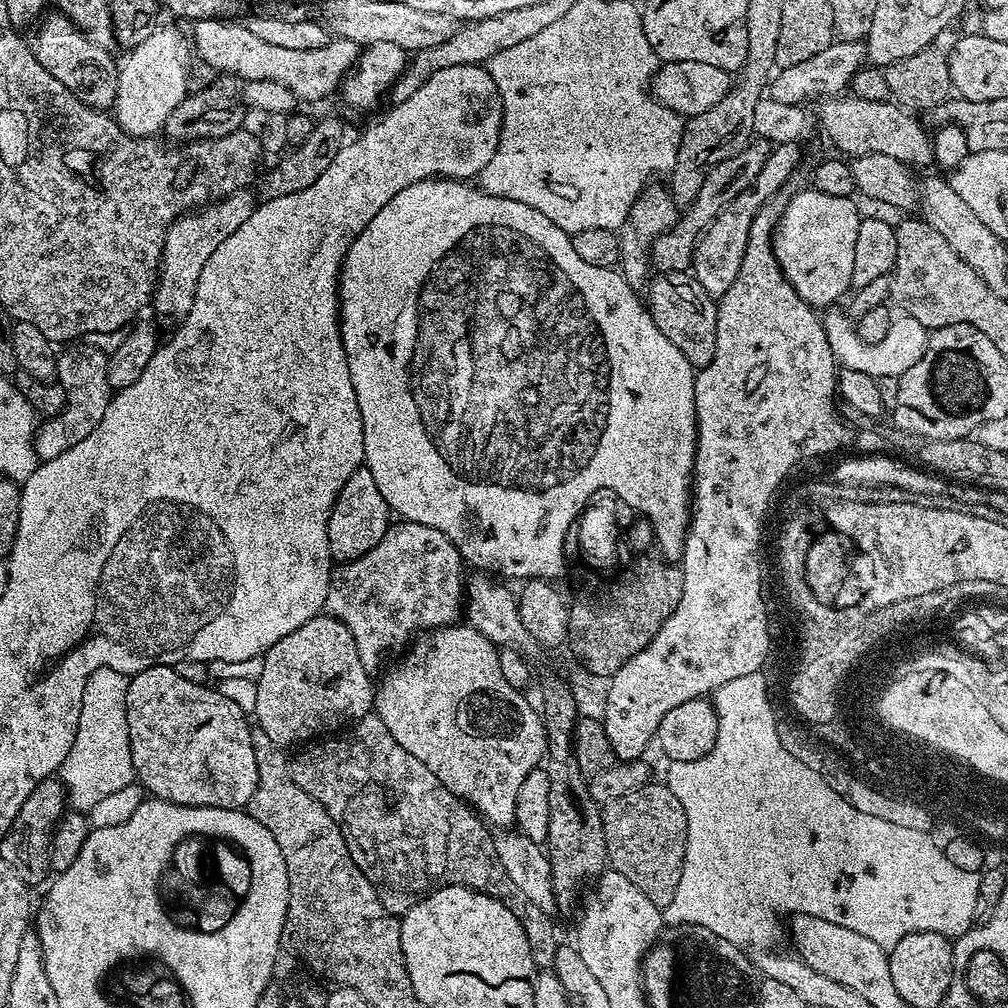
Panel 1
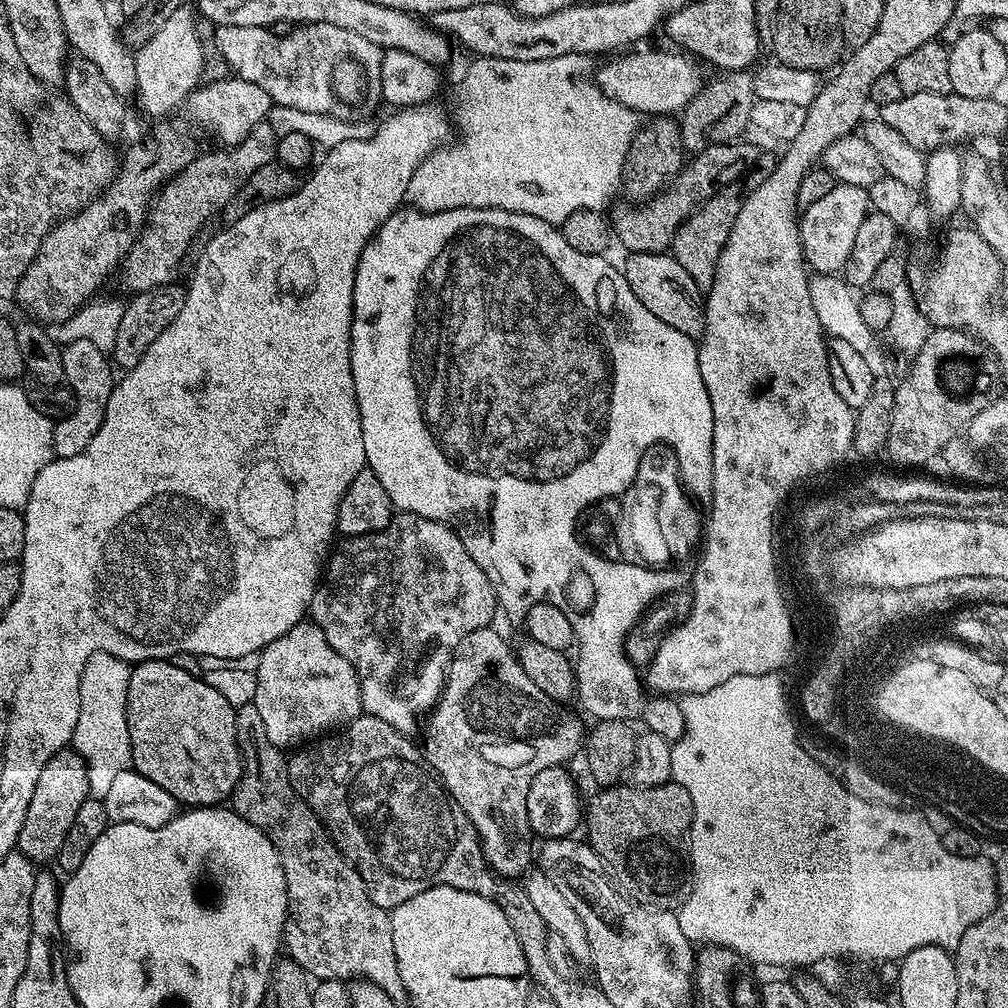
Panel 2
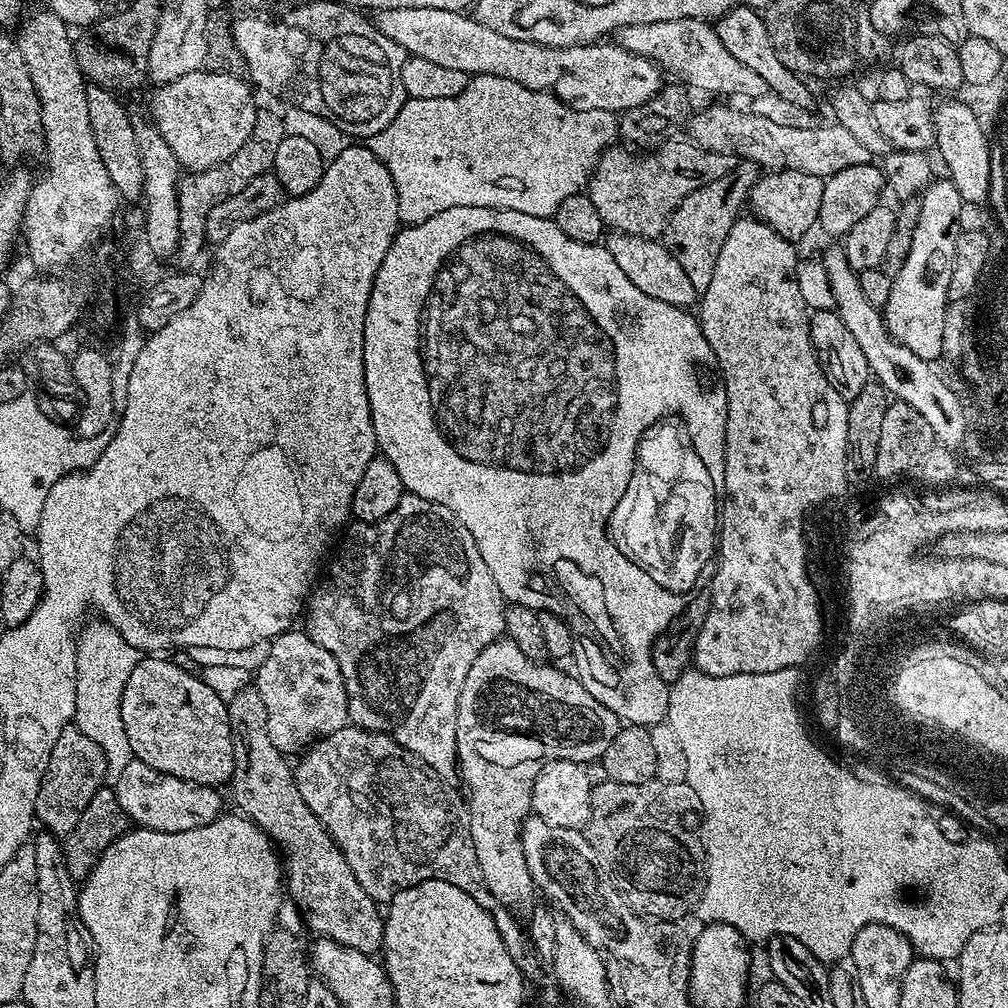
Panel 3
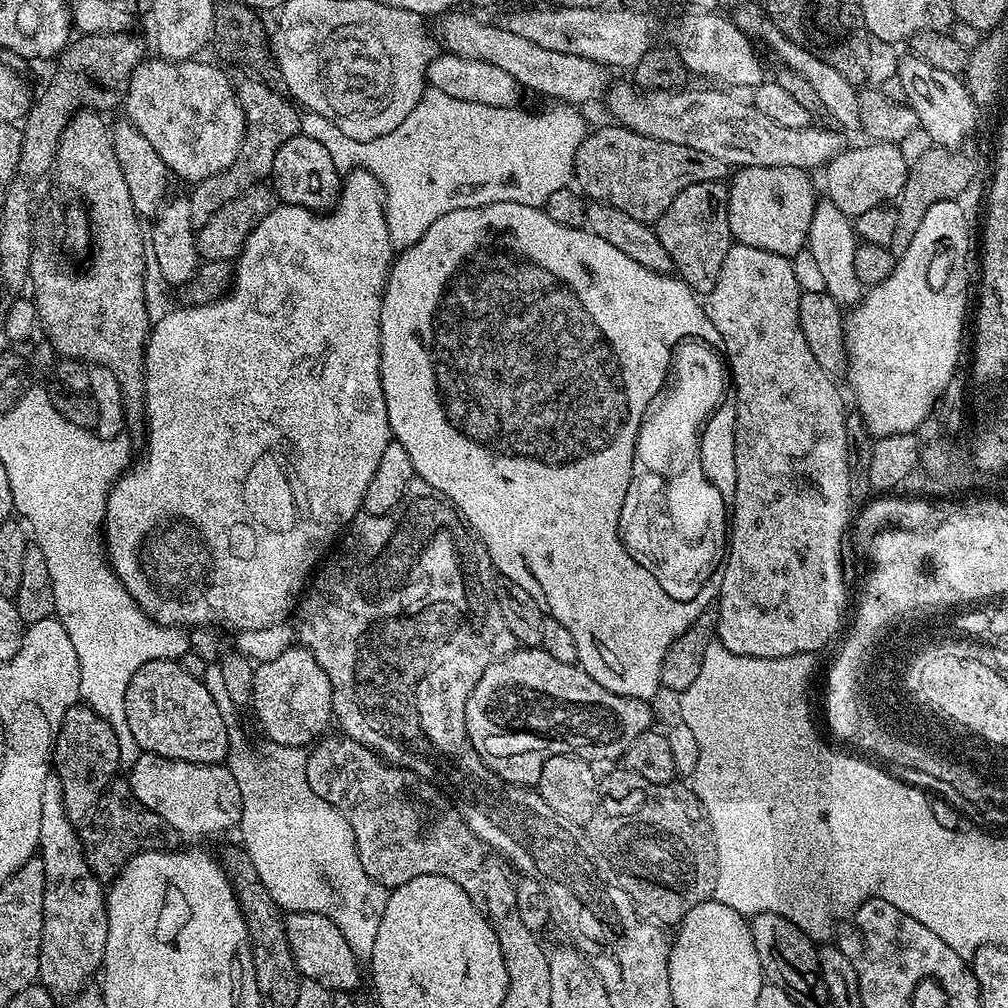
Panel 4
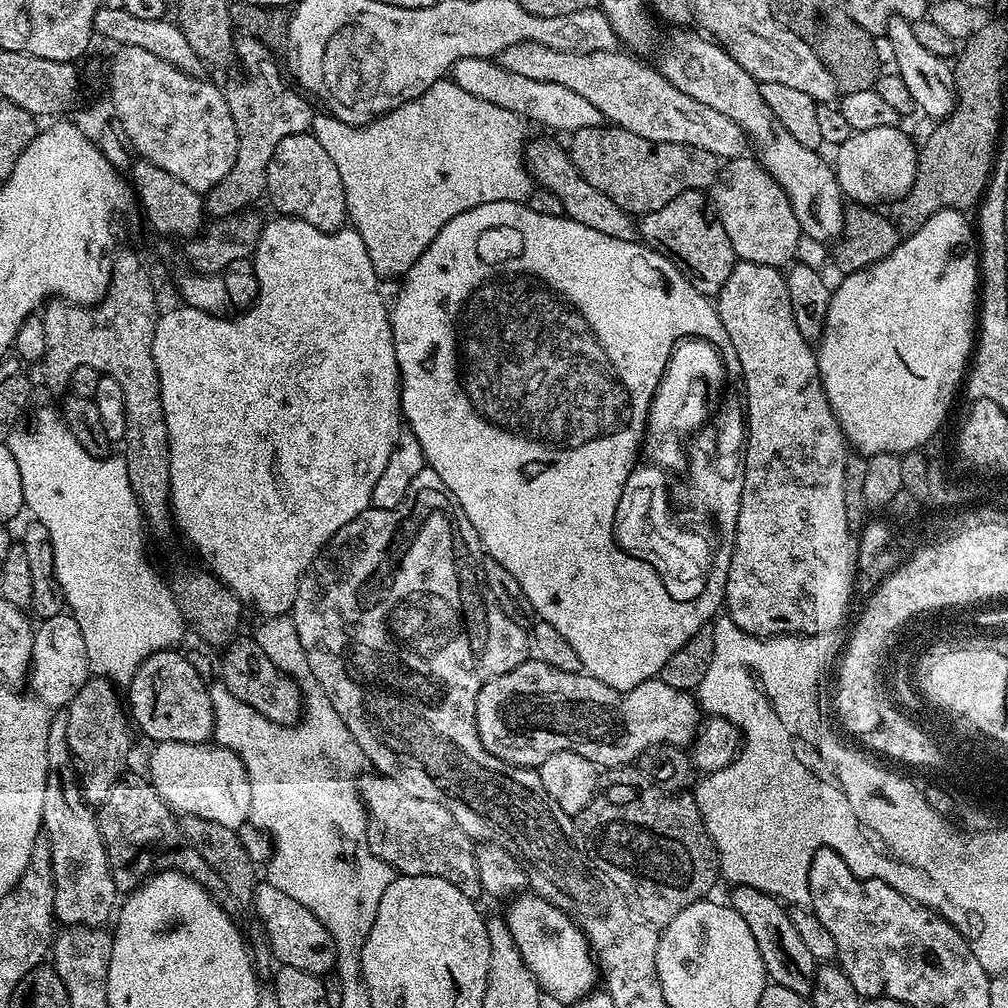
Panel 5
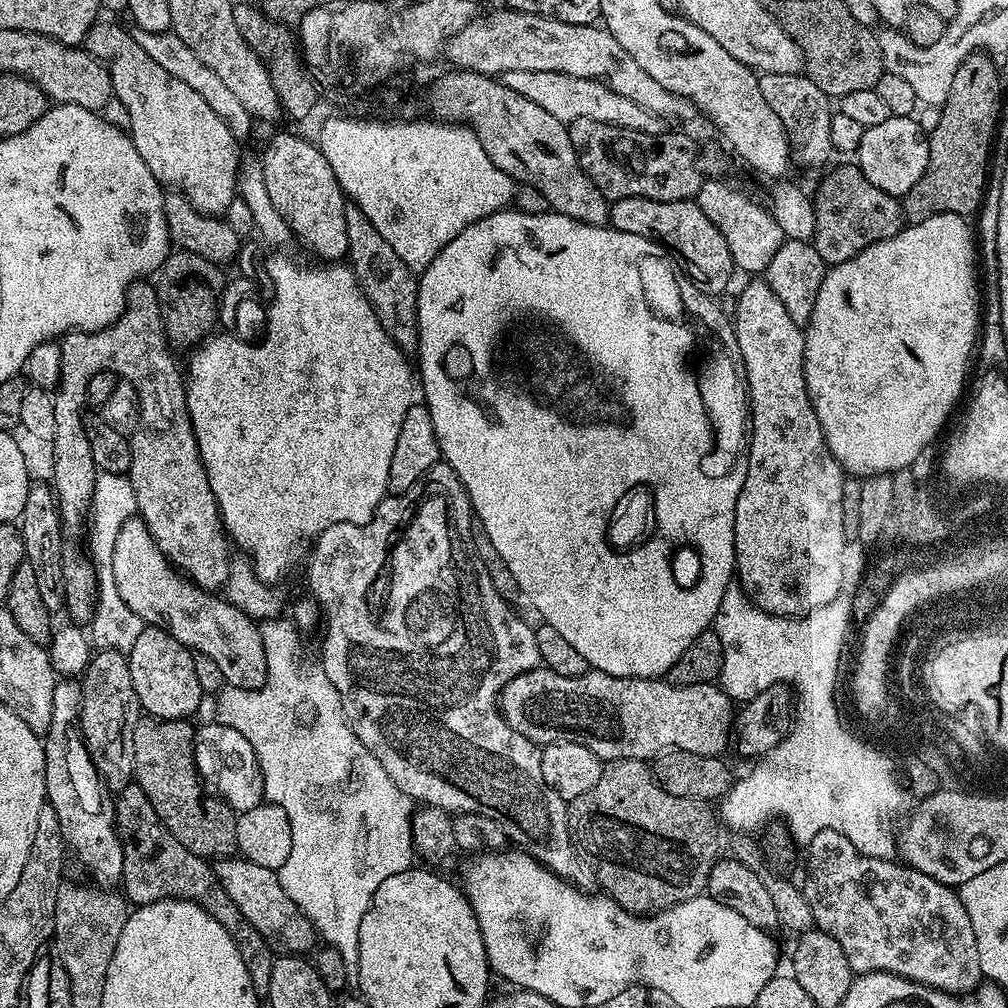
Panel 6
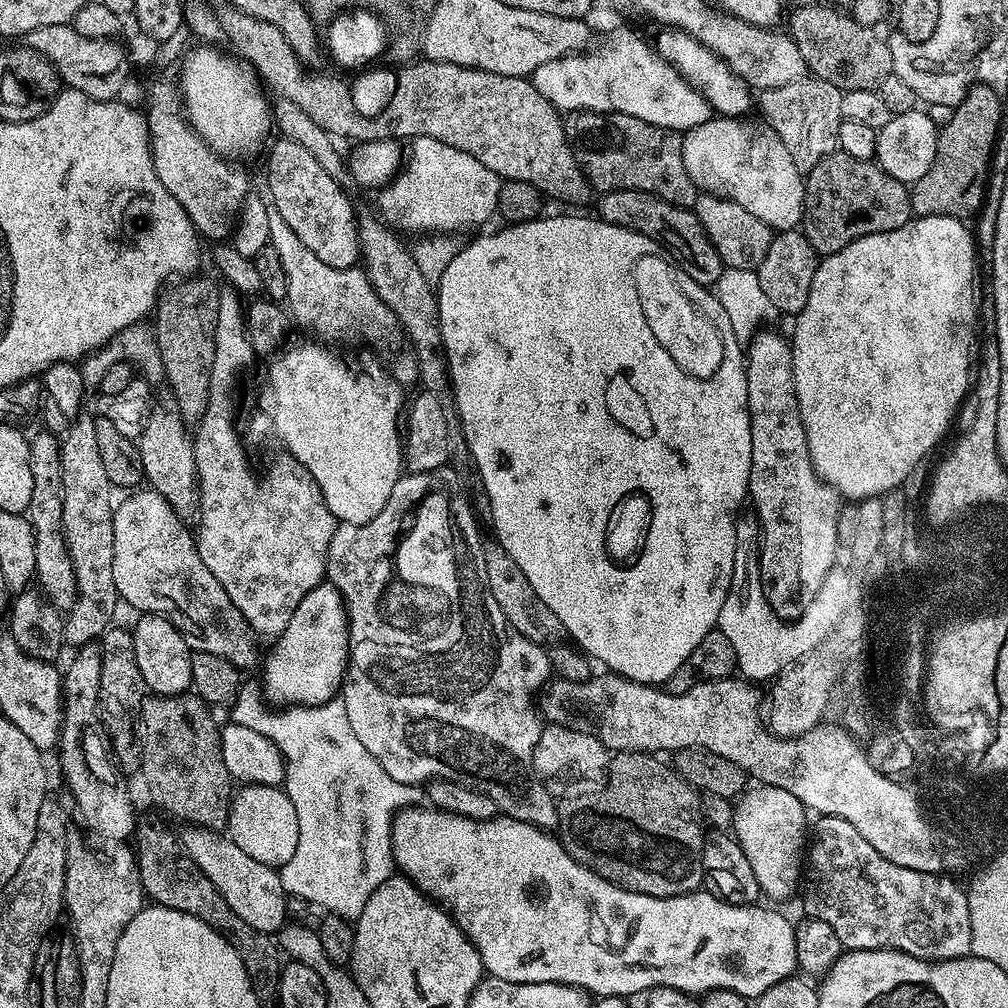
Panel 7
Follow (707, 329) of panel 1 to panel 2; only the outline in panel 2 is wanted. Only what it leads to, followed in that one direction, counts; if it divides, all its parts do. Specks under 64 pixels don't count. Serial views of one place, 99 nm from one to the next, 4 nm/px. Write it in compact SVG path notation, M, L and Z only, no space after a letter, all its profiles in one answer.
M634 252L622 264L622 271L630 290L654 314L654 318L662 318L666 326L674 326L674 330L682 330L682 334L699 338L704 334L704 306L700 287L678 266L678 262L668 252Z

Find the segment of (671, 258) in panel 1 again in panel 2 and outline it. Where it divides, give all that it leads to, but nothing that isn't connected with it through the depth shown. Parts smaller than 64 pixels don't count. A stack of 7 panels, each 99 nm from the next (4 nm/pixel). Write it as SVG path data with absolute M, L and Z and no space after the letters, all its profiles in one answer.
M744 143L712 144L706 150L695 153L677 173L671 185L657 196L637 204L617 203L611 209L610 223L618 244L620 240L621 246L628 248L629 253L668 252L674 234L680 229L684 219L704 201L710 199L718 189L739 181L759 161L761 149Z

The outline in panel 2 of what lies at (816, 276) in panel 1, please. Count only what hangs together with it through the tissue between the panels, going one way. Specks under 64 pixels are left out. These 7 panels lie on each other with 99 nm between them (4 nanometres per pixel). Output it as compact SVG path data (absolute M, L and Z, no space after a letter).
M837 183L830 190L830 194L822 194L818 202L807 205L803 211L798 223L800 245L804 248L807 267L816 274L839 273L846 258L850 258L850 249L854 247L858 226L862 226L870 211L868 189Z

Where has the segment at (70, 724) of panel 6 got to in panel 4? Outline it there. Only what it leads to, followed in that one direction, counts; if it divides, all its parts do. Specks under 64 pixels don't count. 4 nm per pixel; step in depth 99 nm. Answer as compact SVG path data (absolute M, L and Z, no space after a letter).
M49 774L42 790L42 822L38 830L46 886L44 887L44 917L42 918L42 942L40 943L39 983L43 984L57 998L72 998L89 983L92 975L101 971L106 954L108 933L108 905L106 888L94 873L84 857L84 842L77 825L70 822L62 802L62 786L55 774Z

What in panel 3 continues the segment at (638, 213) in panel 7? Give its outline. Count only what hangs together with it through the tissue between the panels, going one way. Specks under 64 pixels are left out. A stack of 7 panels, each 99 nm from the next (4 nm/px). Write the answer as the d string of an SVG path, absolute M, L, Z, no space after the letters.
M740 160L722 178L694 190L694 194L686 194L682 202L672 212L665 228L662 243L669 252L678 258L682 270L686 270L686 278L694 286L697 294L702 294L706 286L710 286L710 278L714 278L714 265L718 262L718 254L722 251L722 242L726 242L726 234L730 234L730 226L741 215L740 207L745 207L752 187L760 181L762 169L752 160Z

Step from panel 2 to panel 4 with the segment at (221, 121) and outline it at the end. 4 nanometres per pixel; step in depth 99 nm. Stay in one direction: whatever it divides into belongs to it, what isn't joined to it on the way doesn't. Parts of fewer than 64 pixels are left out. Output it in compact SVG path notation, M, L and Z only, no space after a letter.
M159 58L143 59L133 70L122 103L123 115L150 141L150 146L158 150L158 158L162 158L169 173L175 179L177 176L180 180L191 182L219 176L234 162L234 158L238 158L238 150L244 141L244 111L236 101L234 80L222 69L203 64L202 61L200 58L179 62Z

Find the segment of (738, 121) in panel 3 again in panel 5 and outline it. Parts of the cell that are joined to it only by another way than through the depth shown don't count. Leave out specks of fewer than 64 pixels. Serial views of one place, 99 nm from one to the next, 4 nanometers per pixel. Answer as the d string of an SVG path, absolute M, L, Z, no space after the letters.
M514 44L500 53L498 60L506 70L514 74L523 74L526 78L534 78L542 82L558 82L586 98L592 106L598 106L598 110L604 116L609 125L630 130L630 134L638 134L638 138L646 138L650 142L674 142L682 146L698 146L710 154L725 161L732 160L736 156L743 156L749 151L750 141L726 114L718 114L711 106L702 106L690 94L682 94L678 86L674 86L664 75L659 67L643 64L643 59L629 54L627 51L615 52L567 52L566 50L554 50L541 44Z

